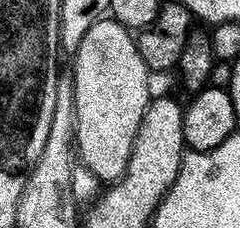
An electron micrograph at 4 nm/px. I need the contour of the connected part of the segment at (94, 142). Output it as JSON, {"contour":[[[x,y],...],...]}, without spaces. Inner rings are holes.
{"contour":[[[104,16],[85,32],[81,44],[73,52],[75,70],[75,145],[78,157],[91,174],[118,180],[127,173],[127,165],[135,147],[137,128],[145,108],[153,97],[147,87],[149,71],[139,55],[139,43],[120,22]]]}

